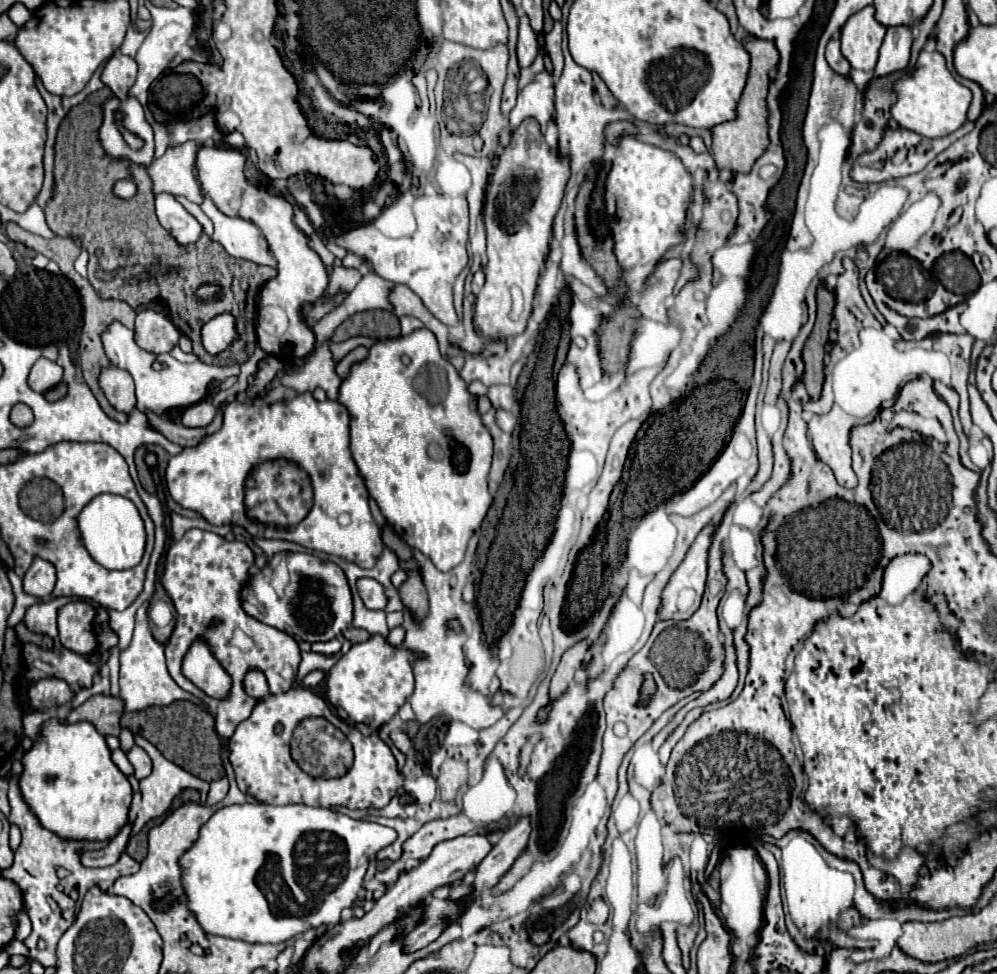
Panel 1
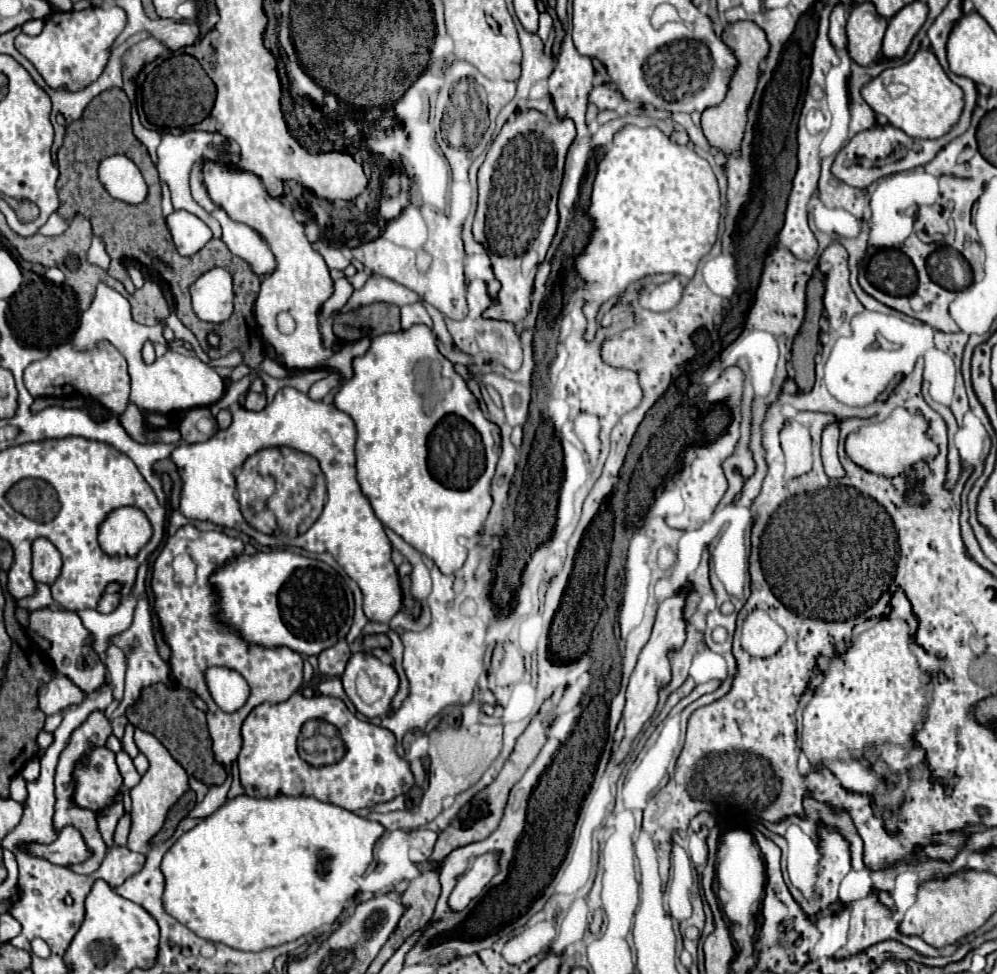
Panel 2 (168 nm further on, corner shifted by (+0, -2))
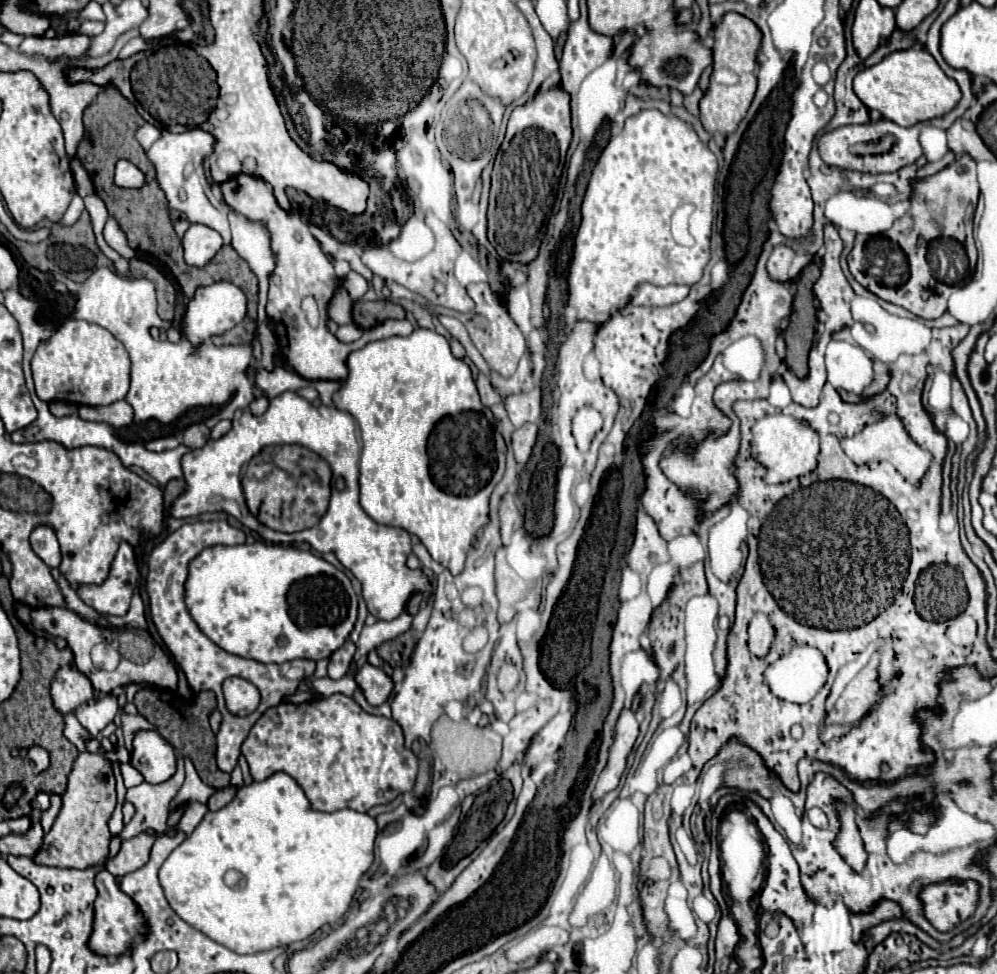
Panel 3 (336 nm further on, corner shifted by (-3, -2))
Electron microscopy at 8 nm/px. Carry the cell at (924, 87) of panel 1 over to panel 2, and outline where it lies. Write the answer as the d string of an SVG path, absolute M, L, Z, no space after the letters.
M919 50L909 62L885 70L879 78L865 84L861 94L877 114L887 116L889 124L911 134L911 138L941 138L959 122L965 106L963 90L949 80L931 50Z

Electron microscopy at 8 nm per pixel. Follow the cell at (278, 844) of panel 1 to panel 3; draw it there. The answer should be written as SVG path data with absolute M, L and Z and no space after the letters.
M276 772L270 778L262 780L262 782L252 782L248 786L242 786L236 794L236 798L220 808L218 812L206 812L206 816L202 818L202 822L194 828L194 832L166 858L166 862L160 868L160 884L164 888L166 900L172 906L172 910L190 926L194 926L196 930L204 932L208 938L212 938L214 942L238 952L238 954L256 954L256 952L264 952L264 950L272 950L278 946L288 946L296 940L306 940L308 936L312 936L318 928L322 928L324 924L336 924L342 914L348 910L354 892L358 888L358 882L362 878L362 874L370 868L370 864L374 862L374 838L376 838L378 826L376 820L370 818L368 814L362 812L354 812L354 810L338 810L338 812L314 812L310 810L308 798L304 794L304 790L296 784L296 780L292 776L288 776L286 772Z

